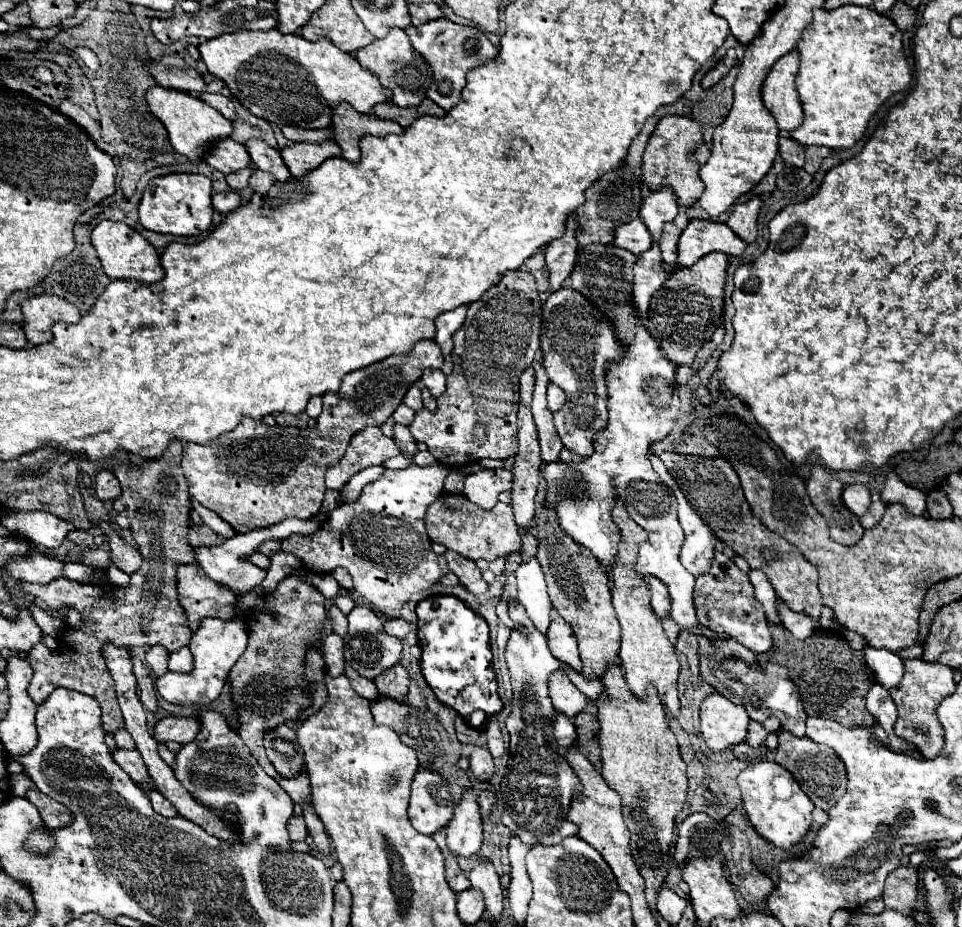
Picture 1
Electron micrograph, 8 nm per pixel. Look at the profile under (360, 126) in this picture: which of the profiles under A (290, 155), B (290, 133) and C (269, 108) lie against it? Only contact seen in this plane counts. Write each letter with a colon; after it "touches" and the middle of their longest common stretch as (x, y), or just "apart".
A: touches (338, 145)
B: touches (333, 131)
C: touches (351, 106)

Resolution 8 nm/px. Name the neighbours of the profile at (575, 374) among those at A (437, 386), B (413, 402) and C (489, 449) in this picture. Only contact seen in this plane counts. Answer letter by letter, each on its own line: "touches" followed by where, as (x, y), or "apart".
A: apart
B: apart
C: touches (540, 327)

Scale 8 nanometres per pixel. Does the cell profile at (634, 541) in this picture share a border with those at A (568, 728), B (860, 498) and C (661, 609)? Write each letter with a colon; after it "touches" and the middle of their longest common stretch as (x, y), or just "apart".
A: apart
B: apart
C: touches (650, 600)

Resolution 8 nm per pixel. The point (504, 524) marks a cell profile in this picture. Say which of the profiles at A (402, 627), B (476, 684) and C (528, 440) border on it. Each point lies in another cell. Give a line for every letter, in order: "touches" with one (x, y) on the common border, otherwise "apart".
A: apart
B: apart
C: touches (514, 517)

